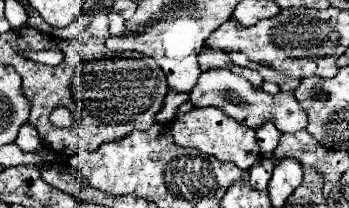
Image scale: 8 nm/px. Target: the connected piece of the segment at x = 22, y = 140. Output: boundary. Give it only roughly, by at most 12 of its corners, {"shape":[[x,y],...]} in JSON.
{"shape":[[30,124],[20,128],[16,138],[22,150],[40,150],[42,140]]}

